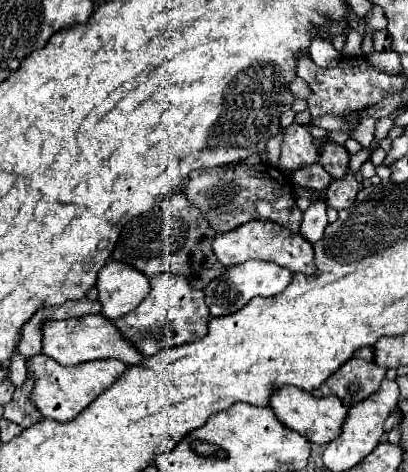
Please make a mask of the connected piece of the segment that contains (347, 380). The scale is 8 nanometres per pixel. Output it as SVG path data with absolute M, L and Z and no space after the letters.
M365 346L357 350L355 356L345 362L331 378L327 378L313 394L337 396L347 404L357 404L375 394L375 390L379 390L385 372L385 368L375 364L373 348Z

